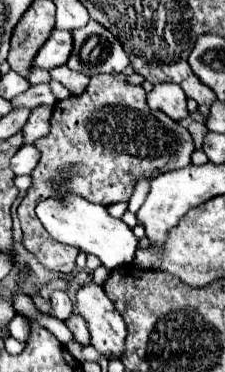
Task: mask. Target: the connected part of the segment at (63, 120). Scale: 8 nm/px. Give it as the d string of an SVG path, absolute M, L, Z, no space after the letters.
M121 73L95 75L83 95L57 101L53 105L51 131L33 143L41 157L31 173L33 183L17 211L23 217L23 245L47 269L65 275L73 273L79 251L47 235L35 215L35 205L41 199L63 195L69 189L91 203L109 207L119 201L129 201L139 181L191 165L191 153L195 151L191 133L169 115L153 111L145 101L145 89L141 85L127 85L123 79L125 75Z

